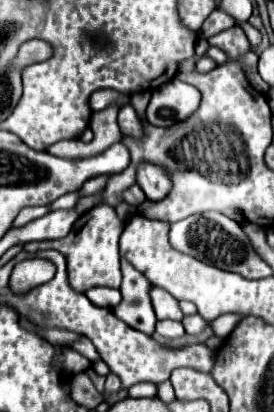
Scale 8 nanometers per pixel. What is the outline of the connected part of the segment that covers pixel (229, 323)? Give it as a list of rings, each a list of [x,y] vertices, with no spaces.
[[[224,314],[224,316],[216,318],[216,320],[212,320],[210,326],[212,326],[212,330],[214,330],[214,336],[226,338],[226,336],[234,330],[236,320],[240,320],[240,318],[242,318],[242,316],[236,316],[236,314]]]

